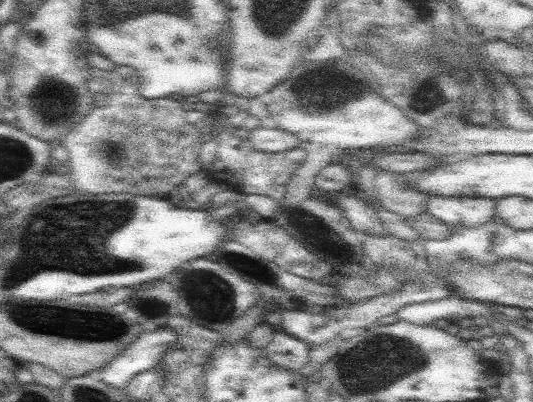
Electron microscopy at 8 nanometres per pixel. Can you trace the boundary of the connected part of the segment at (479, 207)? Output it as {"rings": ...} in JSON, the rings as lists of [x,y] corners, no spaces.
{"rings":[[[427,196],[427,211],[442,220],[448,226],[466,226],[466,228],[476,228],[484,226],[497,215],[497,202],[495,199],[480,196]]]}

